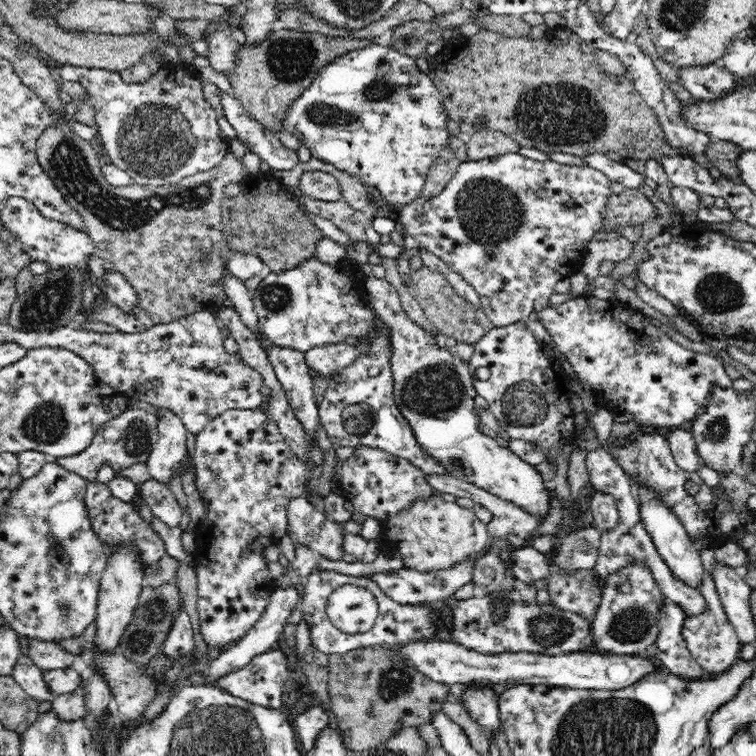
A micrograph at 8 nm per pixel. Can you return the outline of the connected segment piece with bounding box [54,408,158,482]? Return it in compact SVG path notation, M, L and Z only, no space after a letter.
M128 408L123 413L120 413L114 420L108 421L100 430L98 435L92 439L91 445L87 446L82 452L80 452L80 454L76 454L72 457L56 459L54 461L65 470L70 470L70 472L84 478L86 481L92 482L97 480L98 471L102 466L104 466L104 464L108 464L110 468L114 469L115 473L118 473L126 470L126 468L134 466L134 464L142 462L146 463L148 461L150 451L154 444L157 443L157 440L157 417L143 409Z

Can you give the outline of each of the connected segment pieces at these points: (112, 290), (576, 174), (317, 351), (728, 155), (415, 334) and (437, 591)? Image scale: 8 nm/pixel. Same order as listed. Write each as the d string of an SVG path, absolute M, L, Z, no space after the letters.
M118 271L108 272L103 276L107 299L116 305L121 312L132 314L139 304L139 298L134 287L127 281L125 276Z
M509 152L498 156L483 158L477 161L466 161L459 164L456 174L446 184L444 190L434 198L424 198L418 195L412 202L406 203L399 210L399 219L404 230L404 248L426 249L436 255L441 262L452 272L460 274L470 286L479 294L481 308L488 315L495 327L503 327L515 322L533 317L538 308L548 302L548 298L555 293L554 286L558 280L570 277L581 272L585 258L587 257L587 244L592 240L596 232L602 232L603 207L605 200L611 194L611 180L599 170L586 165L565 165L552 159L535 161L524 157L520 153Z
M353 341L344 343L317 346L304 352L306 364L315 375L334 377L336 372L353 364L359 353L353 345Z
M710 140L706 147L705 154L714 168L718 168L724 178L739 179L739 168L737 167L737 158L744 152L733 142Z
M366 276L362 285L368 304L373 306L379 320L385 322L389 328L391 344L389 363L393 374L394 400L411 426L420 448L423 448L432 459L436 459L440 466L446 469L448 475L474 484L477 488L516 505L518 509L531 514L542 524L550 512L552 494L554 494L552 484L544 482L534 466L522 461L508 447L501 447L494 438L482 434L478 409L474 405L474 397L478 395L474 385L474 375L464 364L464 360L452 356L450 350L438 348L436 340L432 340L430 334L422 334L422 328L416 326L412 320L408 320L398 300L398 293L386 279Z
M474 559L454 564L452 568L444 570L432 570L432 572L418 572L402 567L390 572L375 572L367 577L374 579L375 583L383 590L384 594L398 603L407 603L408 605L428 605L429 602L444 602L454 595L454 592L461 586L468 584L474 574Z

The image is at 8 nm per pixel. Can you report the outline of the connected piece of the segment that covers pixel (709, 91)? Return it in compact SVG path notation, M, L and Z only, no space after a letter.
M717 62L708 66L677 69L677 76L694 98L704 101L721 99L735 87L732 73L725 72Z

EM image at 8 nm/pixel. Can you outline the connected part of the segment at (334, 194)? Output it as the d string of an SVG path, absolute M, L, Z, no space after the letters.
M304 171L299 178L298 187L304 195L316 200L334 202L342 198L340 183L329 172Z

